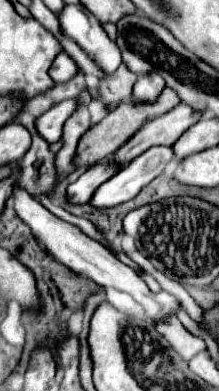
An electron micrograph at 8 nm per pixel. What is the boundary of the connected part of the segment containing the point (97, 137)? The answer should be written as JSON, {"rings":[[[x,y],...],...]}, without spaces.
{"rings":[[[165,88],[161,94],[159,94],[159,100],[147,104],[147,102],[137,102],[137,100],[129,100],[129,102],[121,102],[115,110],[111,110],[99,124],[95,124],[81,140],[79,140],[79,146],[77,146],[77,164],[79,168],[87,168],[99,160],[105,160],[105,158],[111,158],[147,120],[155,118],[155,116],[161,116],[165,112],[169,112],[171,108],[175,108],[179,104],[179,96],[175,96],[175,92],[171,92],[171,88]]]}

